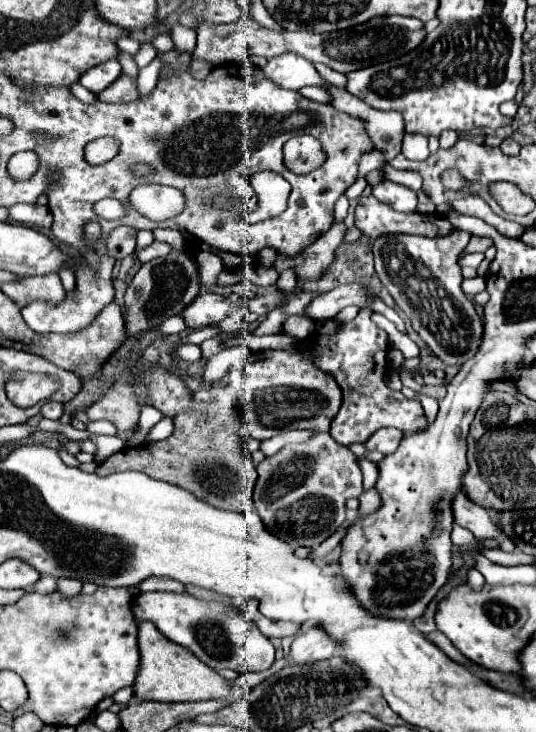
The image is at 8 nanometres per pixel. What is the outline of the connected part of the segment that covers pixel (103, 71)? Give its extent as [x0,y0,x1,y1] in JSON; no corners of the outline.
[80,61,122,93]

